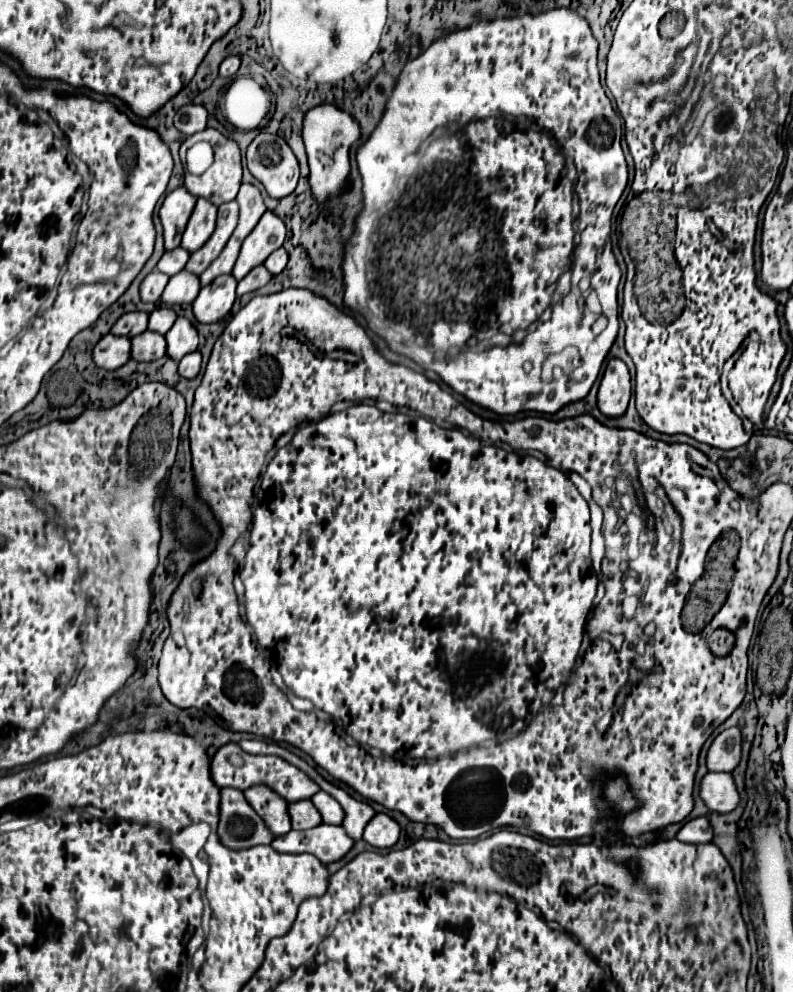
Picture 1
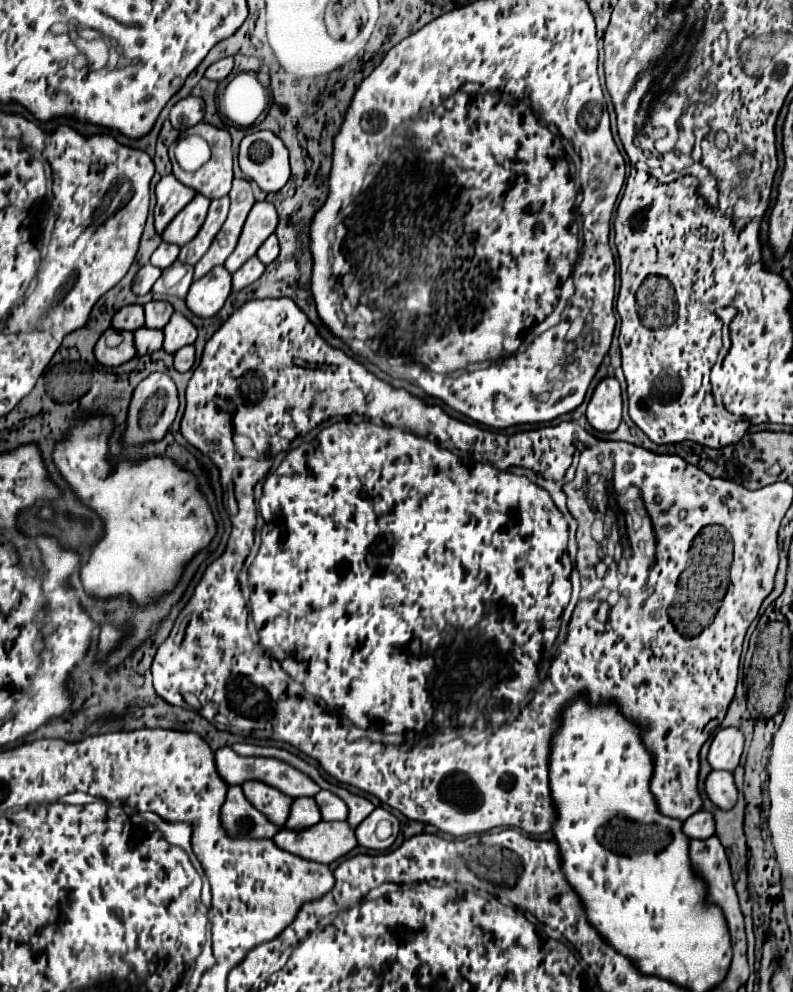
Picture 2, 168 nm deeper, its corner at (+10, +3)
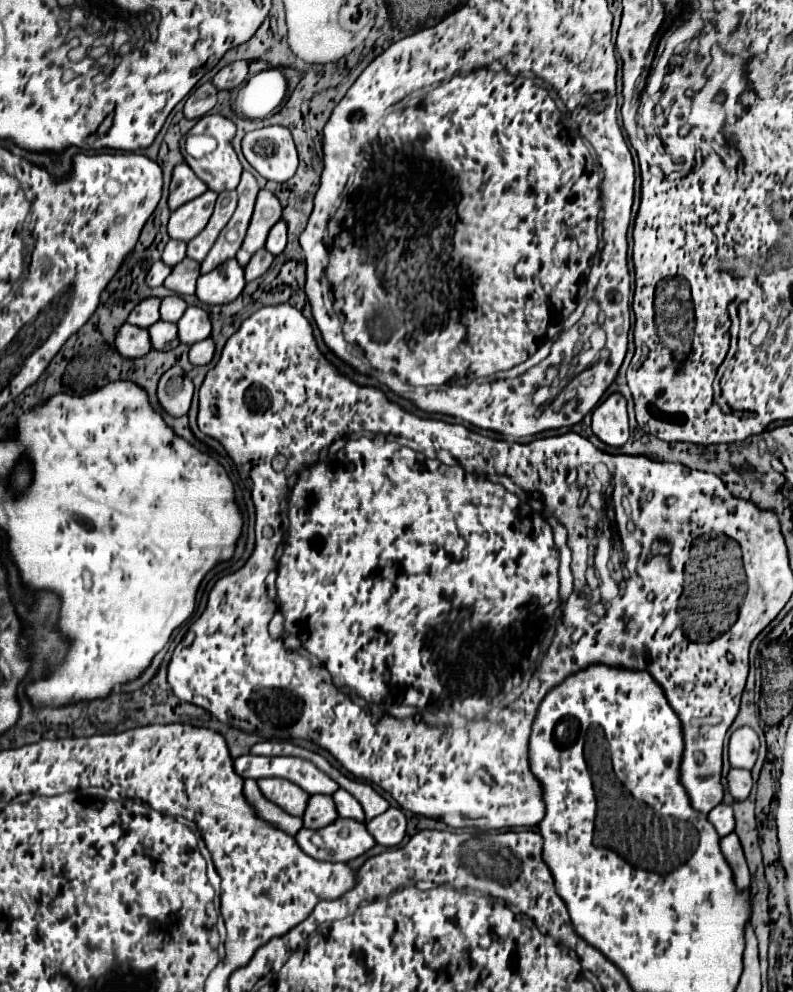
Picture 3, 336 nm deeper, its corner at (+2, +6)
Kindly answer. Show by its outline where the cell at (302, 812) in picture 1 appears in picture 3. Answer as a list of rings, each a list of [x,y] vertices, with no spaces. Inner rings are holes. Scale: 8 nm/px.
[[[326,794],[310,796],[310,802],[308,802],[306,812],[302,816],[304,828],[312,828],[312,830],[324,828],[330,822],[334,822],[336,818],[338,818],[338,812],[336,812],[332,796],[326,796]]]

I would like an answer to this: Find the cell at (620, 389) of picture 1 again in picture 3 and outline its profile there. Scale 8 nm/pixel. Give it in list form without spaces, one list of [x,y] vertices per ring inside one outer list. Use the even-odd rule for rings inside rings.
[[[620,392],[610,394],[592,414],[592,430],[594,434],[610,444],[622,446],[630,432],[628,432],[628,412],[626,412],[626,398]]]

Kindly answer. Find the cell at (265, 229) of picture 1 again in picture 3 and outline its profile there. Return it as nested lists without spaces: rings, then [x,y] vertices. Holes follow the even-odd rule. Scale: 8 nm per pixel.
[[[260,190],[258,194],[258,200],[256,200],[256,208],[254,208],[254,216],[250,220],[250,228],[248,228],[248,234],[244,238],[244,244],[242,248],[238,250],[236,254],[236,260],[238,264],[244,268],[250,258],[260,250],[264,248],[266,244],[266,236],[270,232],[270,228],[282,218],[282,206],[278,202],[278,198],[268,192],[268,190]]]

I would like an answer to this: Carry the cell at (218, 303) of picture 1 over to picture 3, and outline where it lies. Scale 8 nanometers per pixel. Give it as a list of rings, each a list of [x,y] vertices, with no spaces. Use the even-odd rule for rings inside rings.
[[[232,258],[232,260],[224,262],[222,266],[218,266],[216,270],[202,274],[198,278],[196,296],[202,304],[208,304],[208,306],[230,304],[240,296],[244,286],[246,286],[244,270]]]

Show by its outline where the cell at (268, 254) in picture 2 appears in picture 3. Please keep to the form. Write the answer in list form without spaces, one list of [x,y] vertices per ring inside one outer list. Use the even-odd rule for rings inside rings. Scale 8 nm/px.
[[[280,220],[278,224],[274,224],[274,228],[268,234],[266,250],[272,252],[274,256],[278,256],[284,252],[284,248],[286,248],[286,224],[284,224],[284,220]]]

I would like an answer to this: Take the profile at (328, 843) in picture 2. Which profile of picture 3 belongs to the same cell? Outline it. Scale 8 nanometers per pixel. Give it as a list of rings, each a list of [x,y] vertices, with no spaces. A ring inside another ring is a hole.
[[[338,818],[330,826],[320,828],[320,830],[302,828],[294,838],[308,856],[312,856],[316,860],[324,860],[324,862],[348,862],[348,860],[364,854],[366,850],[370,850],[376,844],[374,838],[368,834],[364,822],[346,820],[346,818]],[[342,828],[348,828],[348,836],[340,836]],[[314,832],[322,836],[324,848],[318,848],[312,844],[310,838]]]

